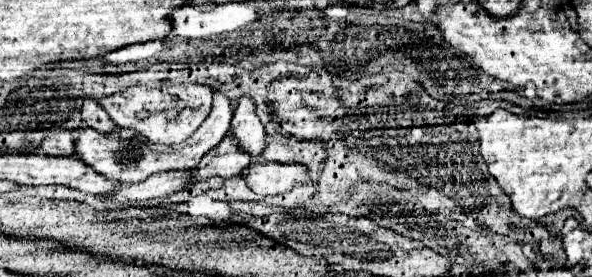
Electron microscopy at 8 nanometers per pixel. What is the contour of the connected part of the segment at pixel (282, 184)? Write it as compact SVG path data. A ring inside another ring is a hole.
M249 163L243 171L247 187L259 195L277 195L289 191L297 183L305 183L309 173L303 165L281 165L281 163Z

